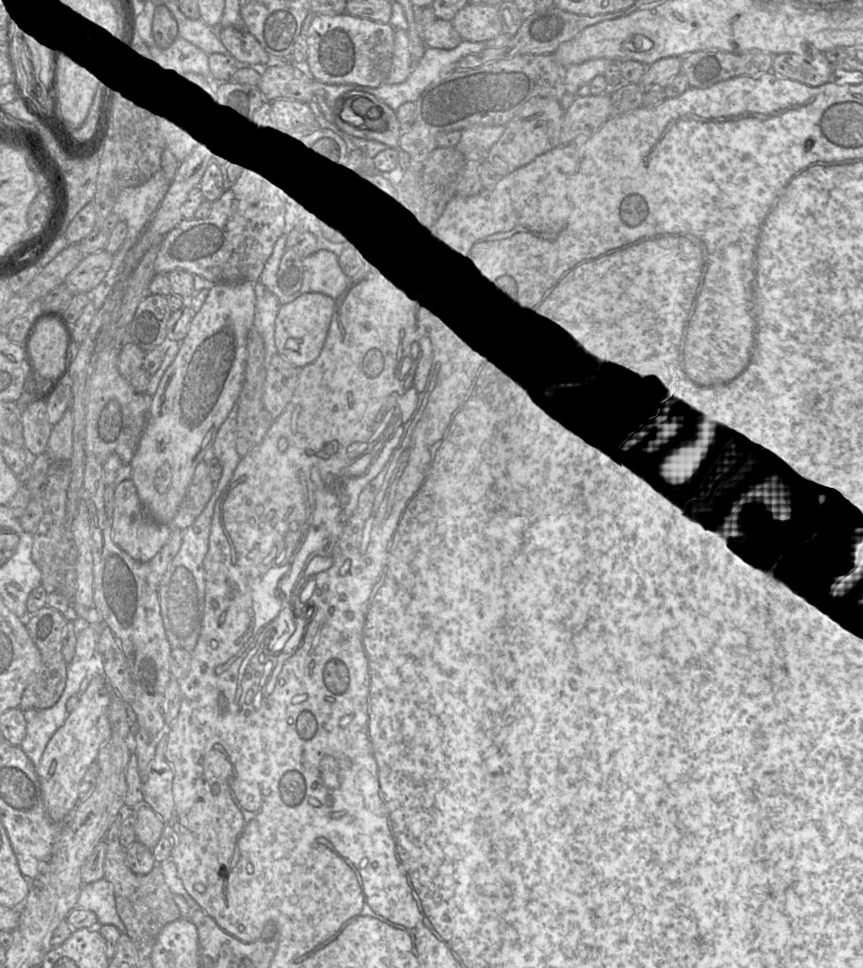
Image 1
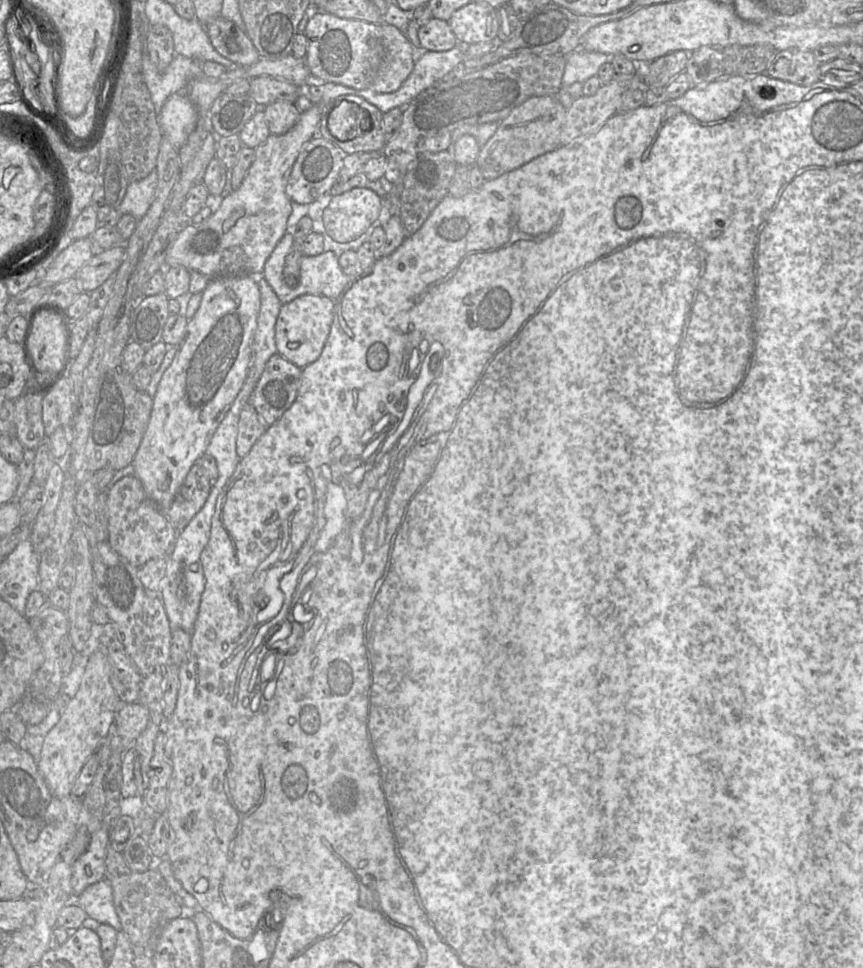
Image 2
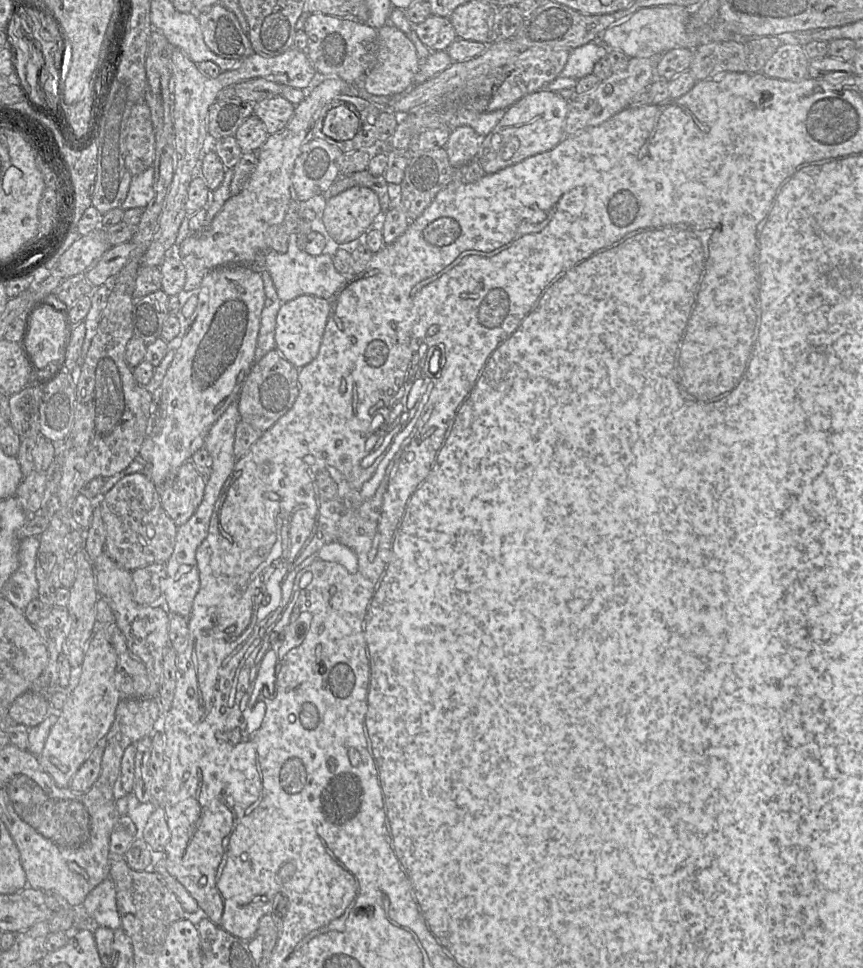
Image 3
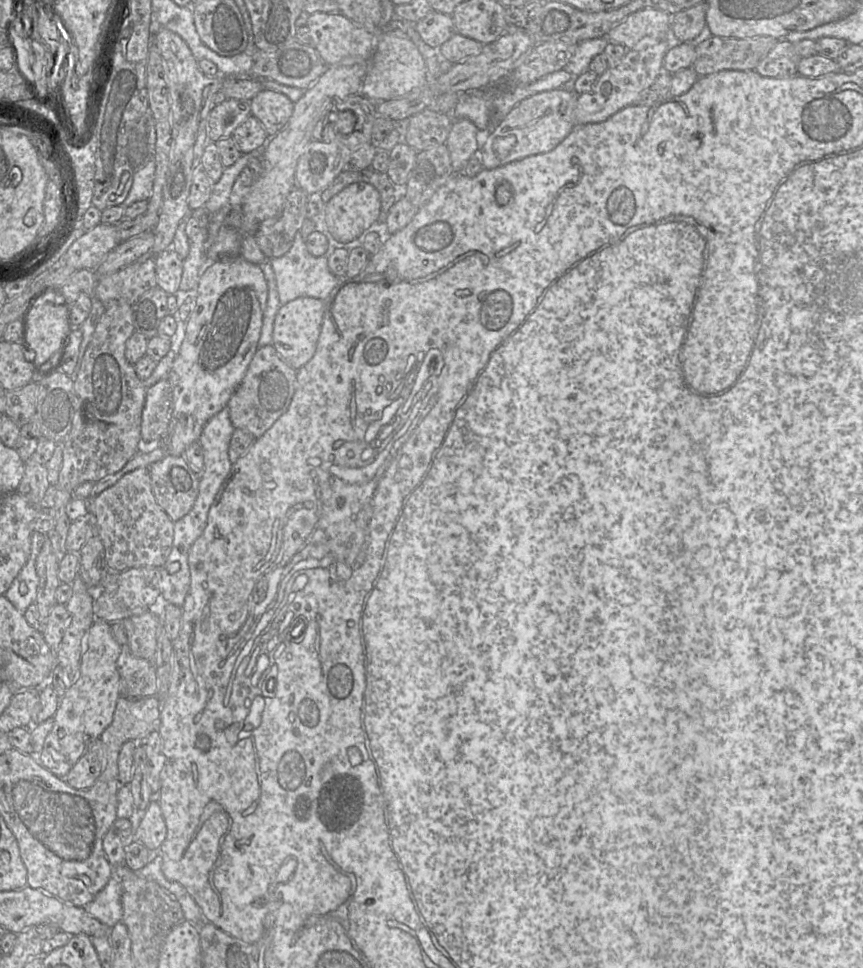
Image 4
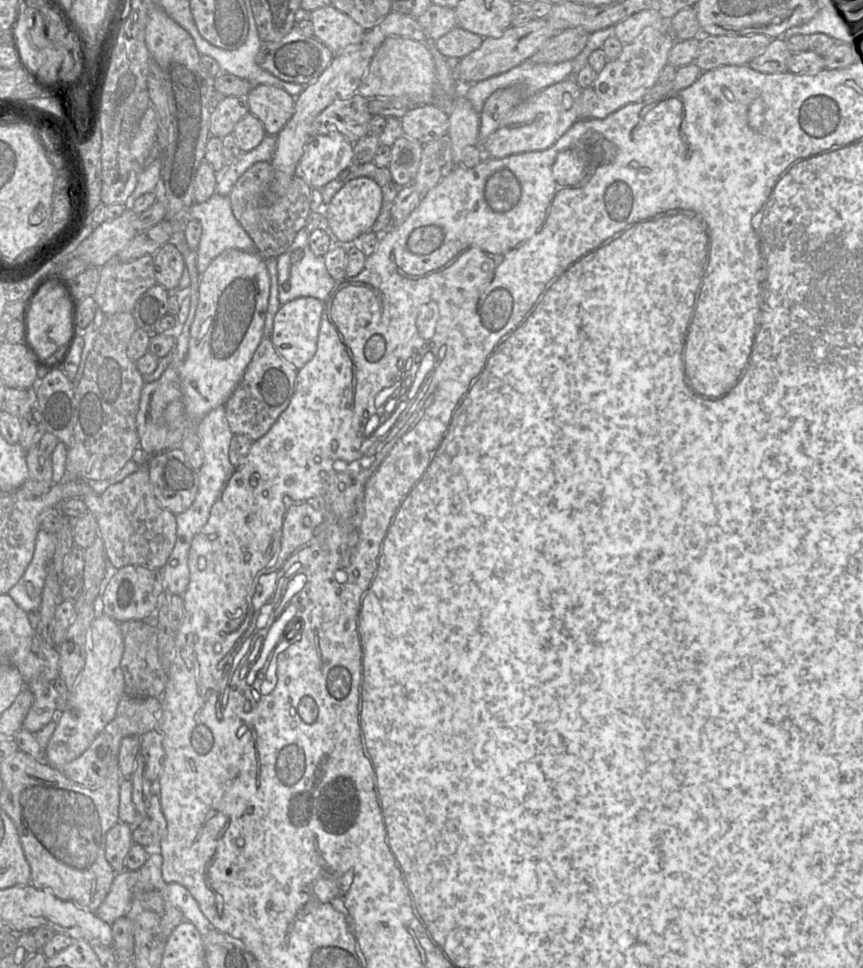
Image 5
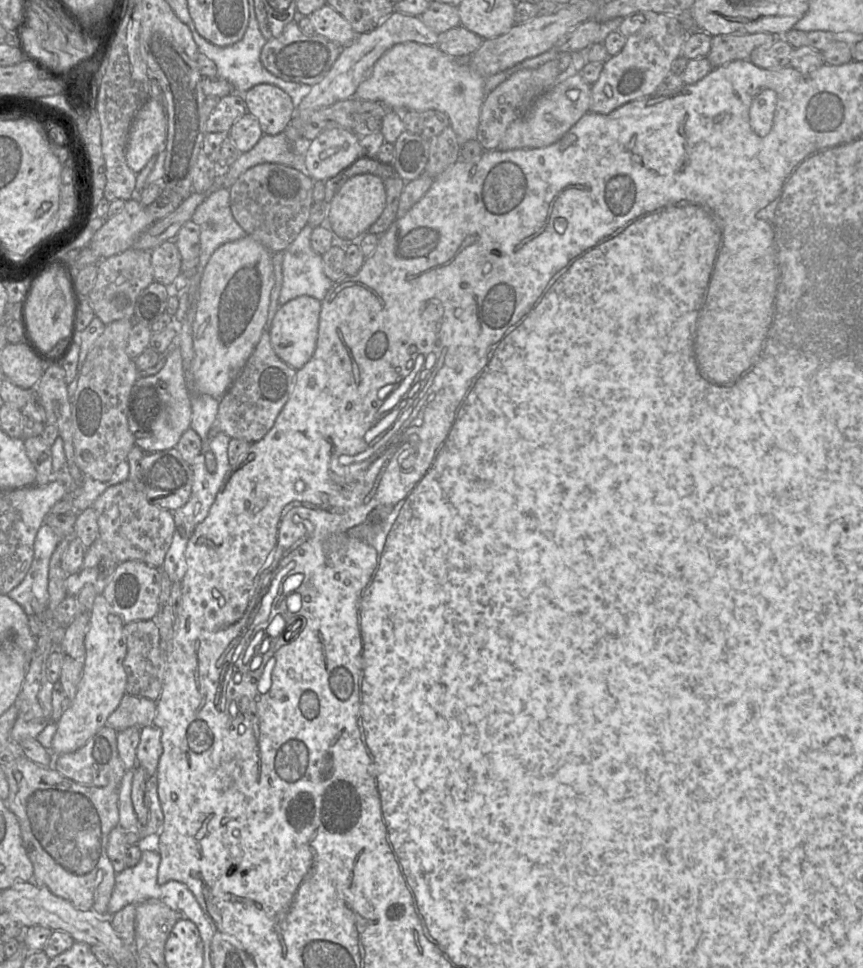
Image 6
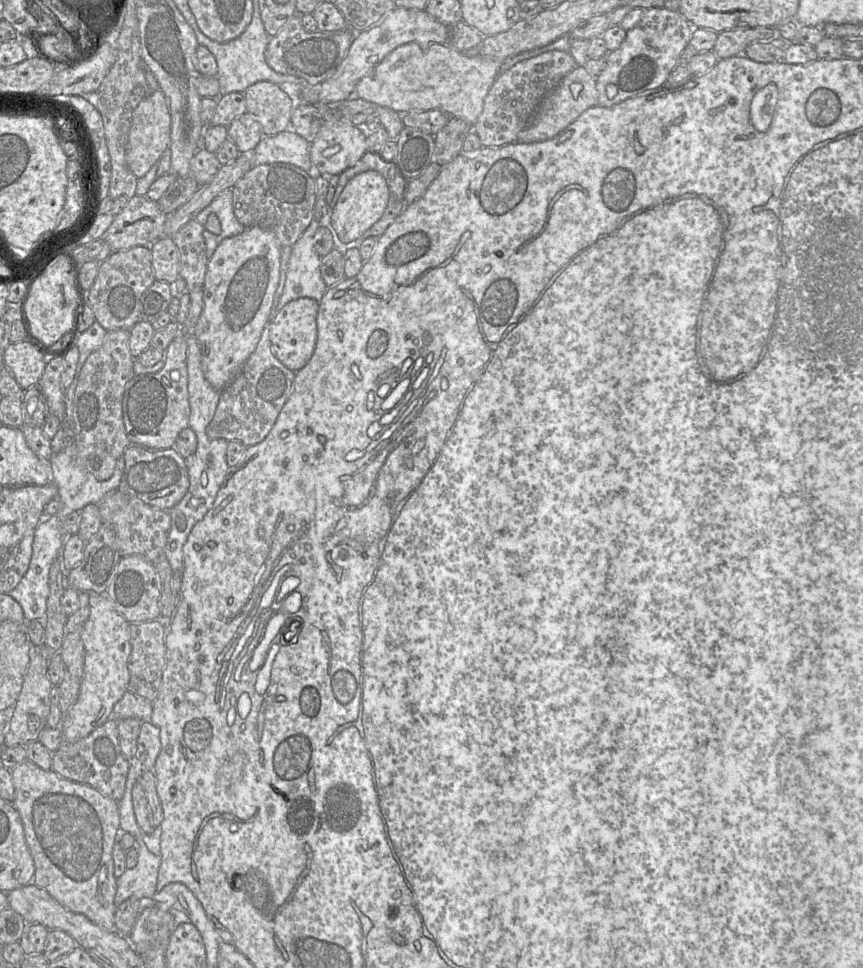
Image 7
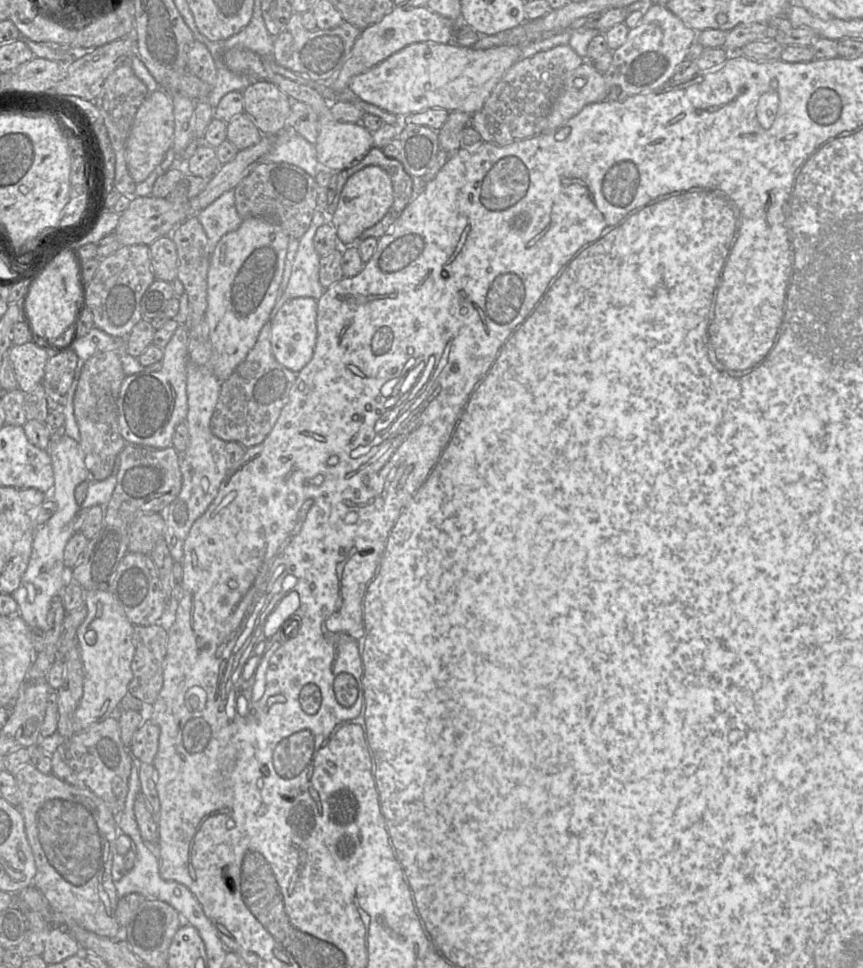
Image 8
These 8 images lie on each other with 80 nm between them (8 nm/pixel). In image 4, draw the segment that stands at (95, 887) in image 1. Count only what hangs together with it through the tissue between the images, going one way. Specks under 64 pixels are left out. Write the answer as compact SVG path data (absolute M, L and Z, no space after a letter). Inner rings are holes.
M114 875L94 900L83 907L88 914L107 928L112 928L122 921L121 884Z

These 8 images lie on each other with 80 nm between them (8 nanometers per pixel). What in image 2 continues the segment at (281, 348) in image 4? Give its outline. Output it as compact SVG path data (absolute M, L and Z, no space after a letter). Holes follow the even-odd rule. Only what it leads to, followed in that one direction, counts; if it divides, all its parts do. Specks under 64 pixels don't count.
M303 295L282 304L275 326L277 353L299 368L314 363L321 355L334 316L334 300L318 295Z

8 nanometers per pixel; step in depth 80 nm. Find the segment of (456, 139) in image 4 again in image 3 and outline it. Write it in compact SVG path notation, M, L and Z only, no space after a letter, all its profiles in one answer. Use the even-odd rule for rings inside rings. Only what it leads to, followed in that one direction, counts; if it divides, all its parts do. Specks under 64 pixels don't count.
M470 126L452 130L445 145L450 165L455 169L477 159L481 138Z

